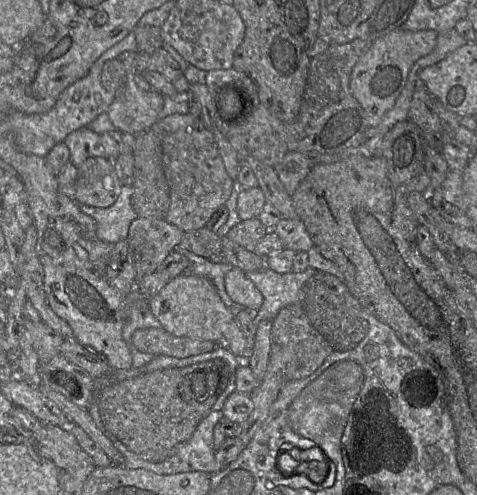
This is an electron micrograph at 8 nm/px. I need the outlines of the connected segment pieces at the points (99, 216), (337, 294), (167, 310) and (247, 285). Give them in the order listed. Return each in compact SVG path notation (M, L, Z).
M123 185L115 203L107 208L92 207L75 201L80 210L96 222L96 236L99 240L115 245L127 238L130 224L140 217L132 205L133 191L133 186Z
M316 270L305 282L302 306L311 325L334 351L346 352L354 349L369 332L365 308L351 294L345 282L330 273Z
M190 272L169 280L158 294L149 299L149 308L160 326L168 333L177 337L212 341L219 345L225 345L223 326L235 320L233 314L221 300L213 283L206 277Z
M233 267L225 277L225 289L232 301L246 309L258 311L263 304L263 295L245 272Z

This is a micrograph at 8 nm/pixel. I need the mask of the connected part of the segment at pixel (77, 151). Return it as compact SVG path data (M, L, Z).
M80 127L66 136L63 141L70 151L70 160L76 167L89 157L107 158L101 137L89 127Z

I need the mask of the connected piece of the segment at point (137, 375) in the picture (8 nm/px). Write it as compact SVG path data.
M207 361L181 368L168 368L154 372L137 371L137 368L109 370L97 377L93 393L97 409L102 416L103 432L113 443L122 442L130 451L143 460L162 462L187 442L199 423L212 411L212 407L224 392L227 382L222 385L220 361Z

